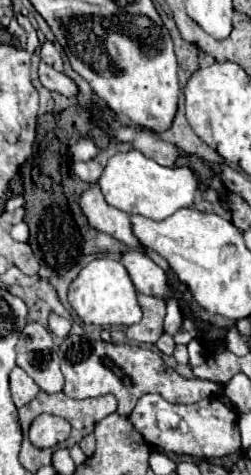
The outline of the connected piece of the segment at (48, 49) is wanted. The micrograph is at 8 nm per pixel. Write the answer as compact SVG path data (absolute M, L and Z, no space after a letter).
M45 41L45 43L43 43L39 55L41 55L41 61L45 61L45 63L51 65L51 67L55 67L57 71L63 71L63 59L61 59L59 51L55 49L55 45L53 45L51 41Z

